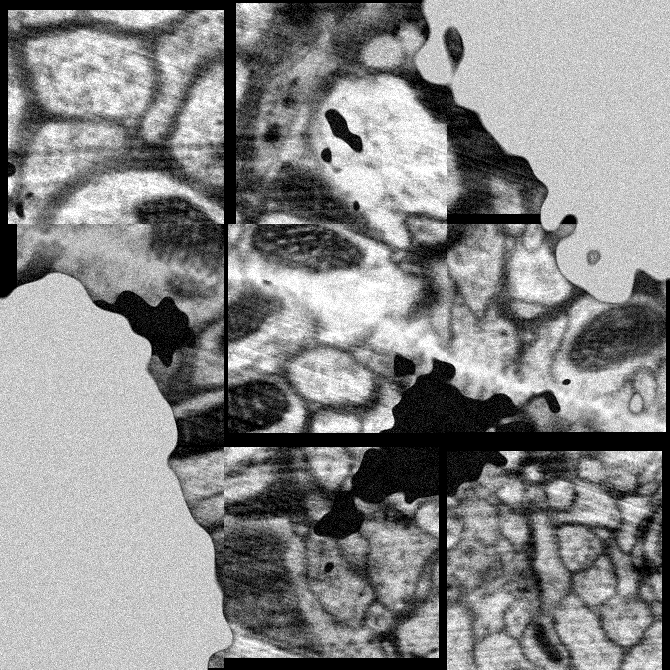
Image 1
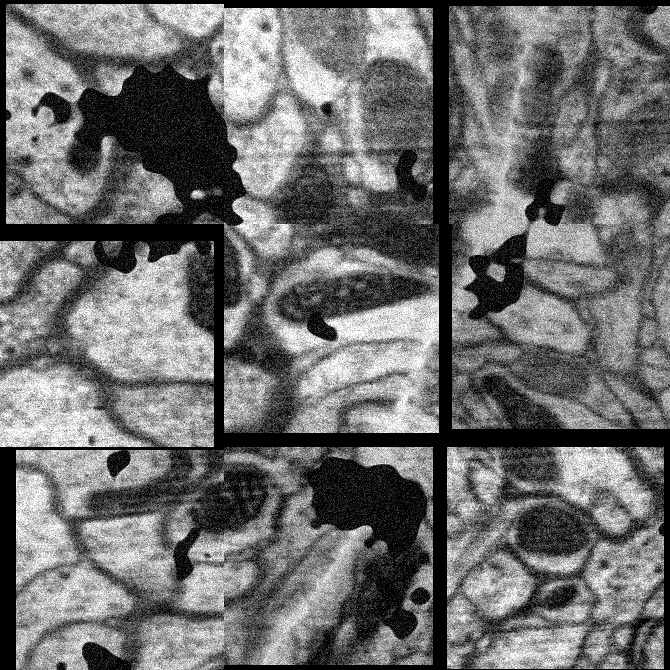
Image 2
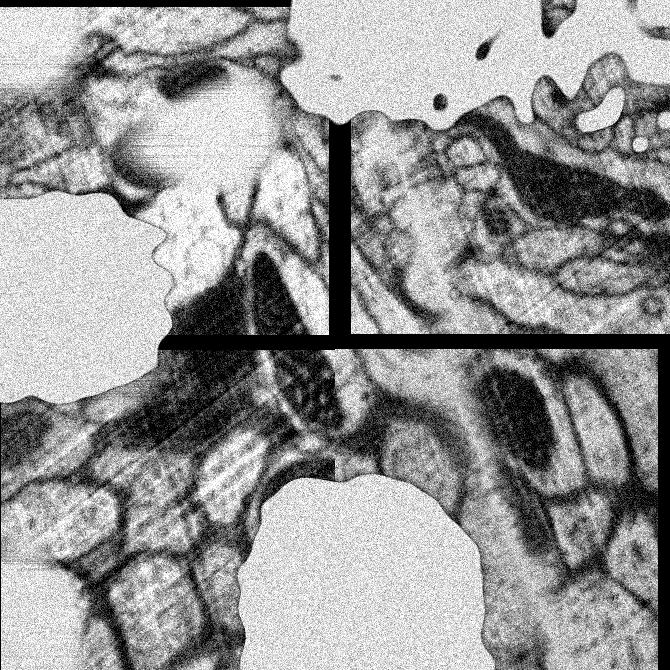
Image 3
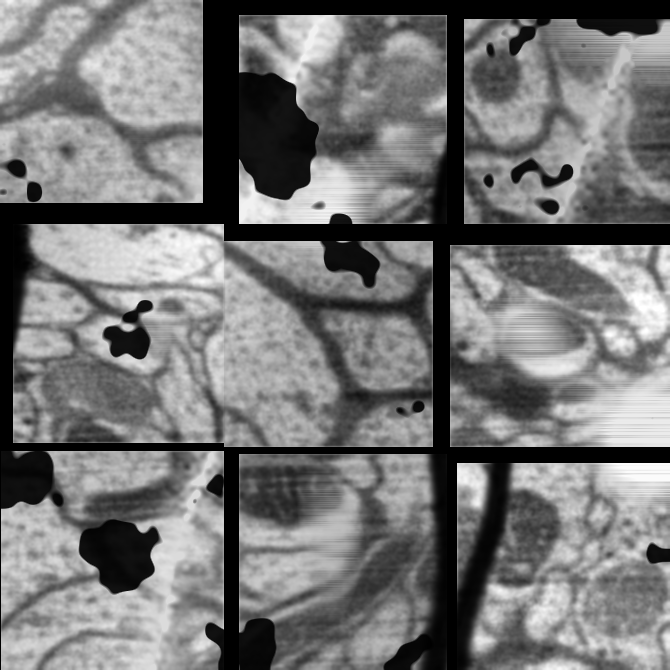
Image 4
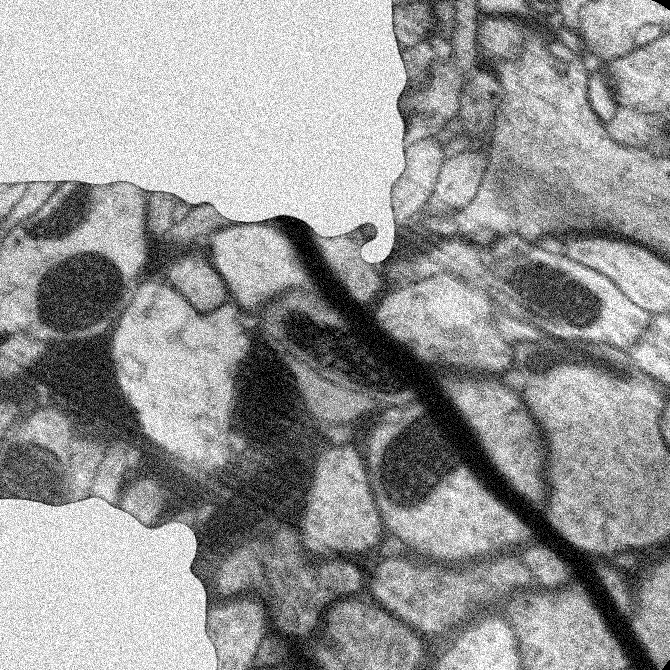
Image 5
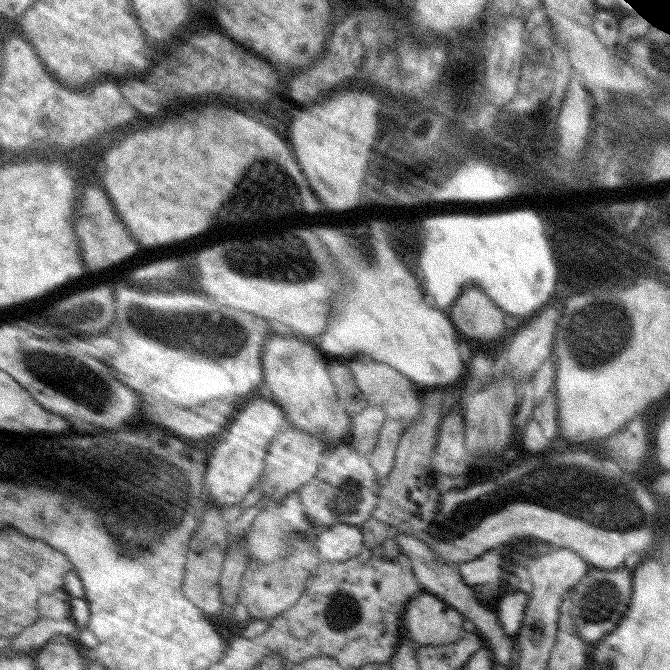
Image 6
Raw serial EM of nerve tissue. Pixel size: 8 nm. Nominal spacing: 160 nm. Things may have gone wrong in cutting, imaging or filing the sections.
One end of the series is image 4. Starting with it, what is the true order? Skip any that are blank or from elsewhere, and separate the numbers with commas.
4, 2, 3, 5, 6, 1

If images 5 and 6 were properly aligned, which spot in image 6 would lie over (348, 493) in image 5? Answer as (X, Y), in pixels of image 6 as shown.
(330, 187)

